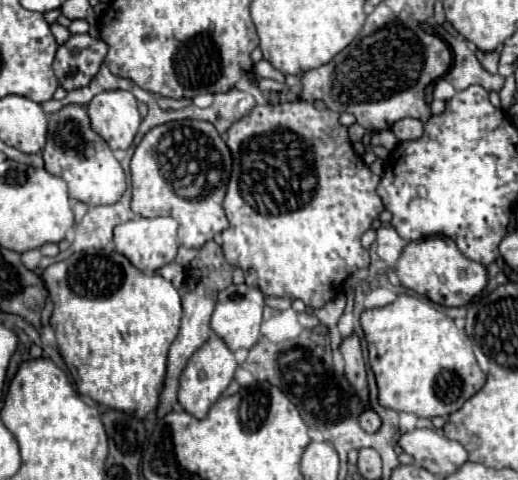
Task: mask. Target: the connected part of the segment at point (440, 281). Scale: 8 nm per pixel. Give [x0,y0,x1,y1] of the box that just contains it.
[395,237,487,307]

